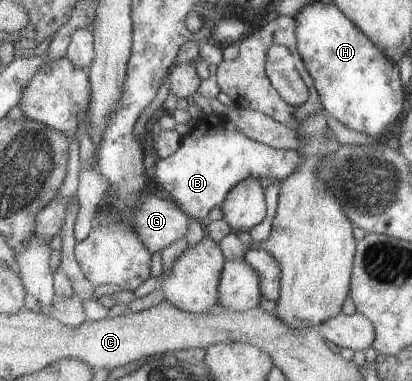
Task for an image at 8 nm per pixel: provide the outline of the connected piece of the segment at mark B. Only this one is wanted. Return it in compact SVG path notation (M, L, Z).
M224 115L220 118L208 116L198 119L190 131L180 137L178 148L168 158L157 160L155 164L155 182L165 190L177 206L188 216L203 223L206 222L206 214L213 206L220 206L226 193L238 182L246 178L271 178L277 181L284 180L288 174L292 174L300 164L300 154L290 149L275 149L271 146L254 142L242 132L236 130L236 126Z

